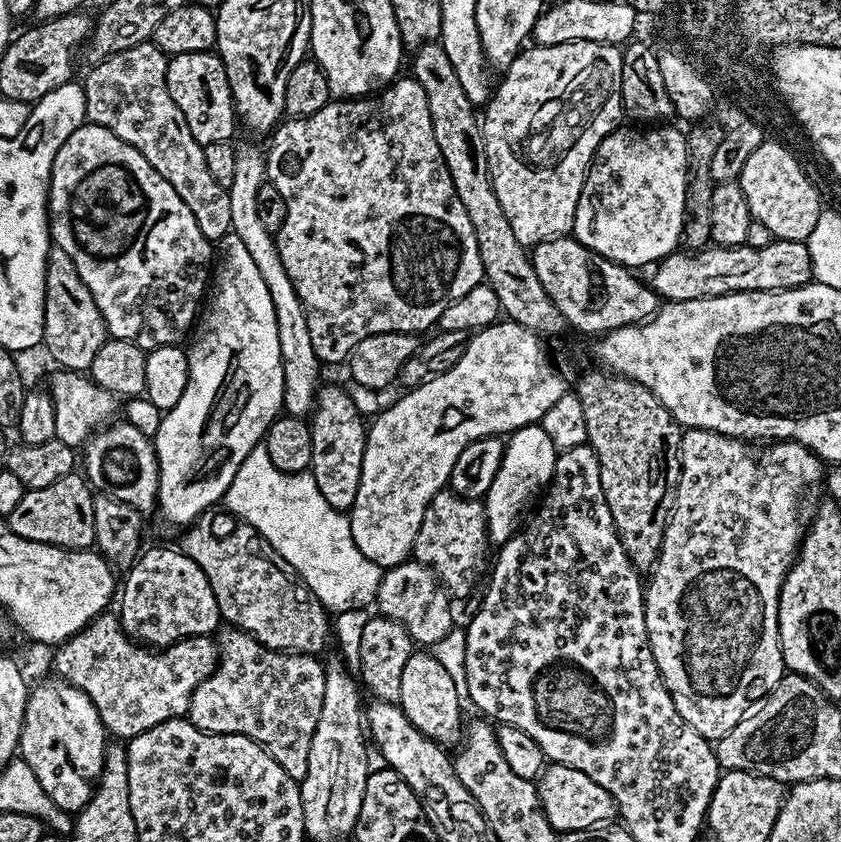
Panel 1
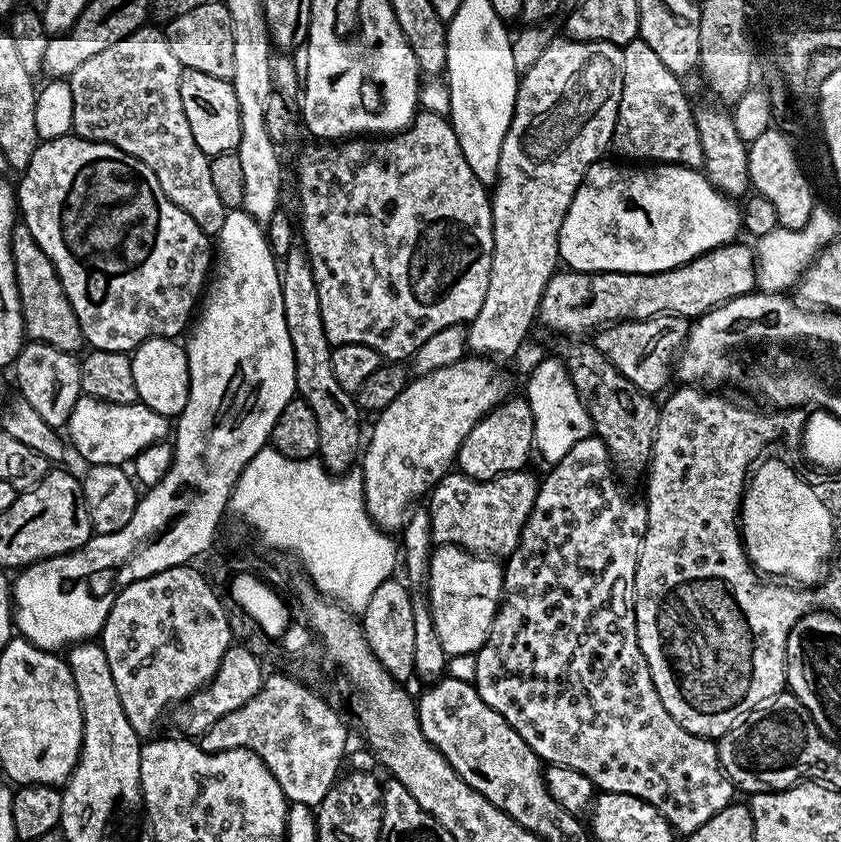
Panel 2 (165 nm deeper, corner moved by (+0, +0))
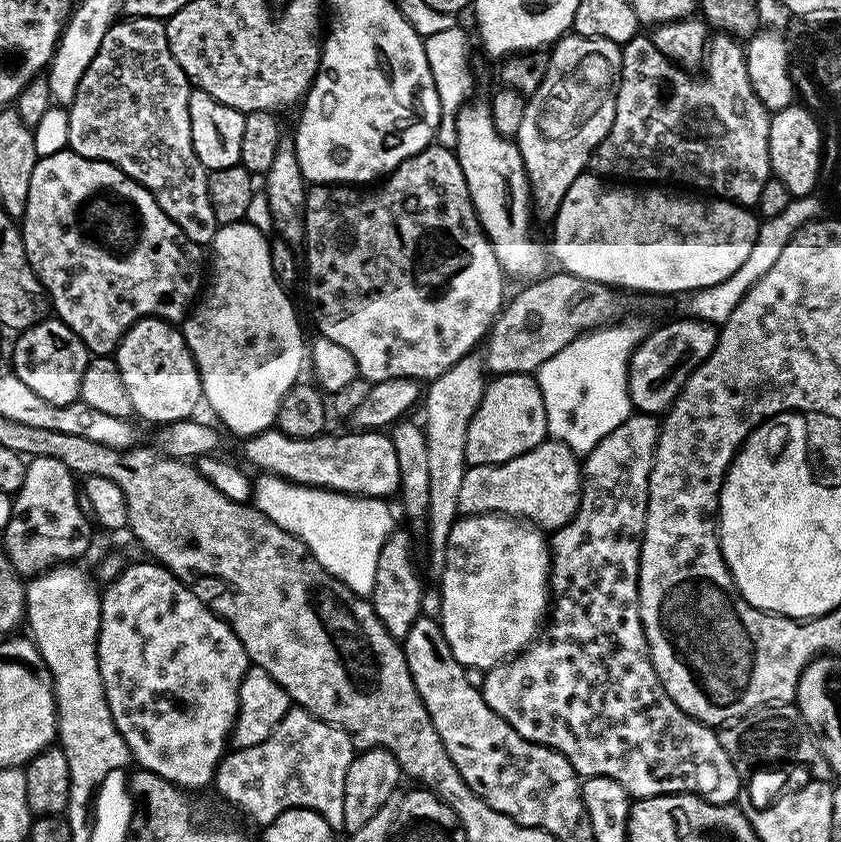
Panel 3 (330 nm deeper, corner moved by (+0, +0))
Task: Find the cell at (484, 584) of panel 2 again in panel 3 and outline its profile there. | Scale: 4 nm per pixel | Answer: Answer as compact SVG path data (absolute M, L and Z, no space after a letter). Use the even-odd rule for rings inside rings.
M499 514L486 516L464 516L457 519L456 524L450 530L448 548L446 549L446 566L439 575L440 580L440 612L438 619L442 626L442 634L450 646L450 654L454 654L456 661L466 668L490 669L496 664L503 664L505 660L524 651L533 640L541 635L542 625L550 612L550 544L545 533L531 522L525 522L520 518L509 518Z

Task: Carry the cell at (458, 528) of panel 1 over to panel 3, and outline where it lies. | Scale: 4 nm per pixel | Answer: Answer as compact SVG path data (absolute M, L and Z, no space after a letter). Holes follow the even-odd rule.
M543 440L534 450L510 462L501 464L474 464L464 469L462 490L458 490L458 506L464 516L486 516L499 514L509 518L523 518L541 530L555 530L568 524L580 508L580 489L582 487L582 464L577 453L570 450L561 440Z

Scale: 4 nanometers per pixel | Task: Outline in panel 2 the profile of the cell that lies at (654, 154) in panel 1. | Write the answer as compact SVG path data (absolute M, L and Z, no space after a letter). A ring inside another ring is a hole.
M601 158L586 170L584 181L578 186L574 198L570 202L570 210L566 210L566 218L562 222L560 231L560 258L561 261L573 272L637 272L638 274L650 274L670 270L674 266L682 266L702 254L706 254L715 248L721 248L723 244L733 243L736 235L741 235L740 222L741 209L735 199L729 198L723 192L719 192L703 171L695 168L687 168L681 164L657 164L649 163L647 166L633 166L628 162L616 162L611 164L608 158Z

